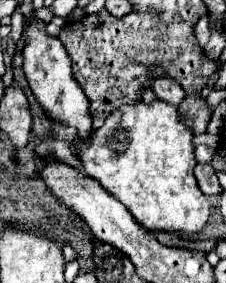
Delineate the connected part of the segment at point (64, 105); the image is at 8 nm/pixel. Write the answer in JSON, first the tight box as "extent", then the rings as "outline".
{"extent":[22,17,92,139],"outline":[[[34,17],[24,19],[22,35],[24,35],[24,49],[22,49],[24,65],[22,65],[22,69],[24,69],[28,85],[30,85],[32,93],[36,95],[38,103],[42,105],[42,109],[48,113],[50,119],[56,119],[60,123],[76,127],[80,139],[88,139],[92,133],[92,117],[88,111],[88,99],[86,99],[82,87],[72,77],[70,57],[68,57],[64,45],[60,43],[58,37],[52,37],[46,33],[44,21],[34,19]]]}

